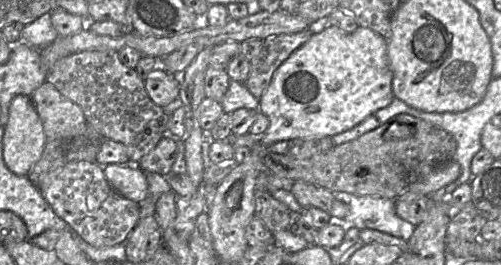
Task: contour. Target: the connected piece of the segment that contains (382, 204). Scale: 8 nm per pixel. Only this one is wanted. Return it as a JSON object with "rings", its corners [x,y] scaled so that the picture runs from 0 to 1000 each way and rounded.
{"rings":[[[701,736],[699,800],[685,826],[687,849],[717,868],[747,864],[814,909],[830,860],[790,804],[788,751],[737,736]]]}

